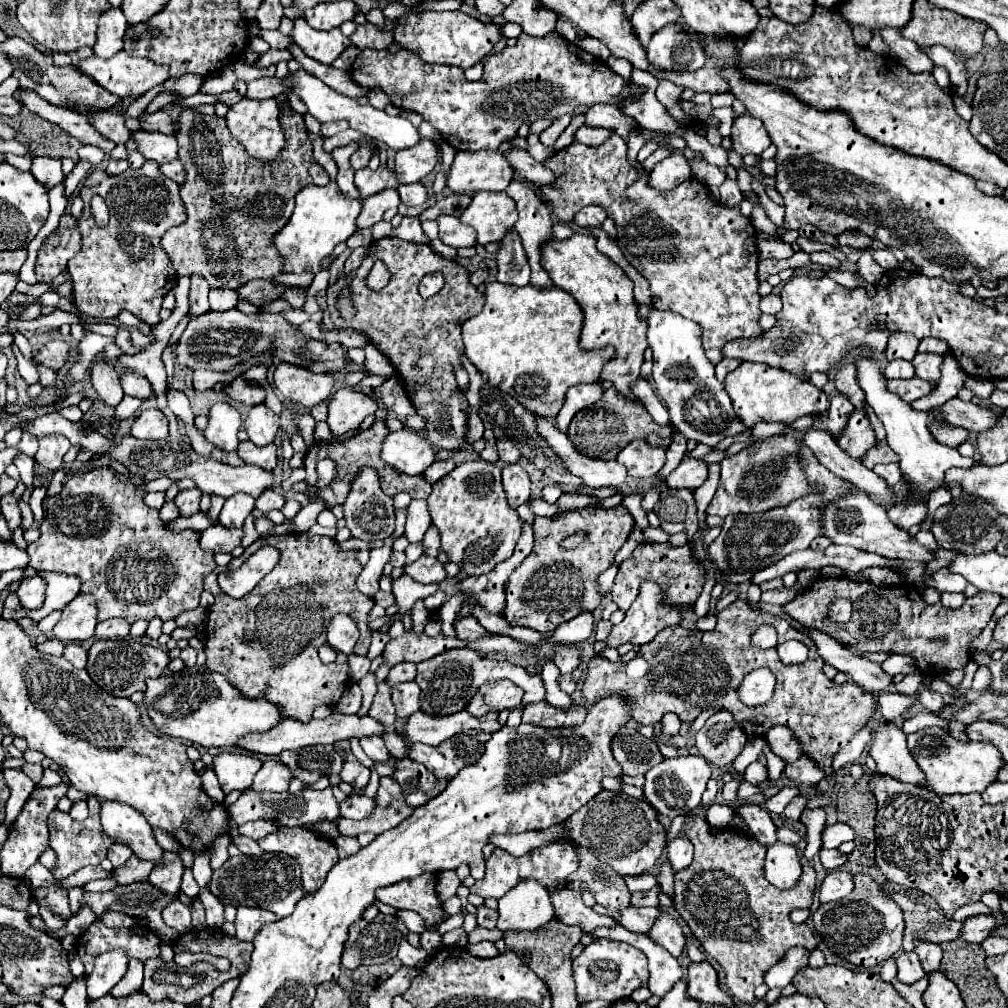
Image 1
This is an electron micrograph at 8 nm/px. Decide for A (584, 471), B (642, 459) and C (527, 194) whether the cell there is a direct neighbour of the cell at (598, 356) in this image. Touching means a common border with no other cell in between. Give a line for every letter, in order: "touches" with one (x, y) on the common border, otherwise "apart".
A: touches (544, 417)
B: apart
C: touches (540, 288)

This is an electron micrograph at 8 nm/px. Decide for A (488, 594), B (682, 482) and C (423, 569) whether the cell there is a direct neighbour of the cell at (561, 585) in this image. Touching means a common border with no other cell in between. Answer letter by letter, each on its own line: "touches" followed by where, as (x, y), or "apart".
A: touches (517, 566)
B: apart
C: apart

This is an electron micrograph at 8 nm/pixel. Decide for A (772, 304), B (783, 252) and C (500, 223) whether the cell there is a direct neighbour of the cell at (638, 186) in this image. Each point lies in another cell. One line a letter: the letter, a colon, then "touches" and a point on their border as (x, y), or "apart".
A: touches (759, 306)
B: touches (756, 249)
C: apart

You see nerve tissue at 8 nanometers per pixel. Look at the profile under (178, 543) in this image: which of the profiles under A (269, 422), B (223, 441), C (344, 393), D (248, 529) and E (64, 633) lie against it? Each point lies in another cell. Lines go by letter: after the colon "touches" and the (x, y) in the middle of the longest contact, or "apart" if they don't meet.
A: apart
B: apart
C: apart
D: apart
E: touches (95, 603)

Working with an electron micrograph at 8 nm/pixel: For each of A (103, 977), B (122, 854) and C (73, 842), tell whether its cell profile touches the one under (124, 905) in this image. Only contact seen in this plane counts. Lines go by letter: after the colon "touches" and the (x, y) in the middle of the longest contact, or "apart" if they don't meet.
A: apart
B: apart
C: apart

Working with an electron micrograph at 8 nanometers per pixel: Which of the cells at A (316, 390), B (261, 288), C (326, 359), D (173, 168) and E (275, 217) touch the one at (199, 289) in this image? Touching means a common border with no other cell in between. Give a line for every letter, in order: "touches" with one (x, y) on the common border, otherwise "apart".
A: apart
B: apart
C: touches (201, 313)
D: apart
E: touches (203, 278)

